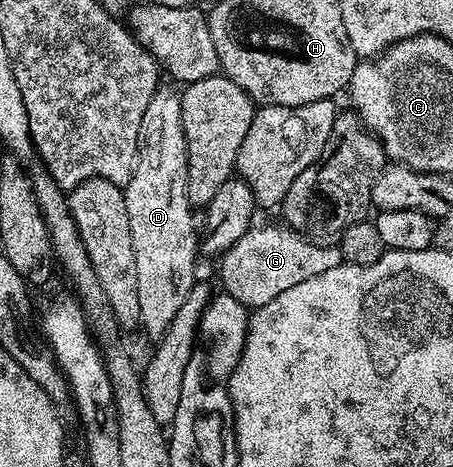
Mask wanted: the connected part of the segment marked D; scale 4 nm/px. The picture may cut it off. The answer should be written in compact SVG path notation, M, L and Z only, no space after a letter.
M162 86L151 97L151 105L143 112L143 125L139 129L139 141L137 142L137 163L133 166L131 181L124 184L125 204L127 205L127 221L131 221L131 245L135 245L135 269L137 270L137 284L139 285L139 313L141 314L140 330L146 331L153 341L160 340L165 330L171 325L175 313L179 313L179 305L187 301L187 293L191 293L195 282L195 261L199 257L199 223L193 220L195 208L187 197L187 137L183 133L183 109L181 108L181 96L175 90Z

